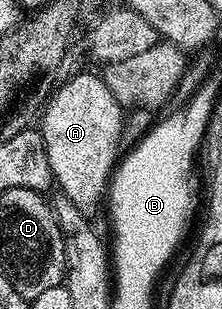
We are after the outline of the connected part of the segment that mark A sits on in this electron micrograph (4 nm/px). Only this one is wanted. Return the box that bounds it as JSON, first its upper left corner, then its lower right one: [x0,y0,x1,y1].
[44,72,124,214]

